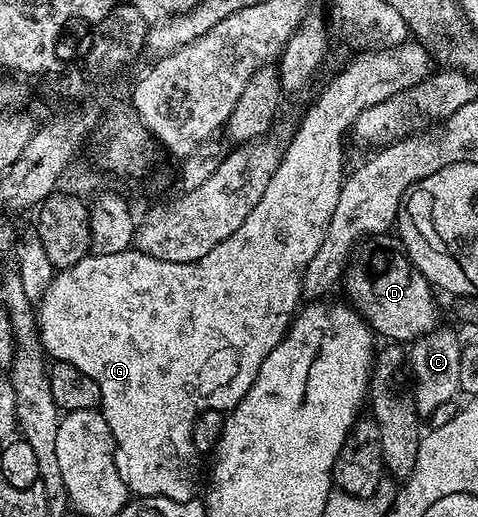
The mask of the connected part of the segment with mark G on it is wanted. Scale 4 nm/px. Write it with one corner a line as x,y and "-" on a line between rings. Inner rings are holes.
408,39
401,45
394,45
391,49
381,49
375,52
363,51
360,52
358,56
359,58
357,58
356,61
349,62
348,65
320,91
319,98
304,111
303,118
300,119
299,126
296,127
295,134
291,137
291,142
285,145
283,149
283,157
279,160
277,171
273,171
273,179
269,179
269,187
265,187
265,195
261,195
261,200
257,202
257,207
253,207
253,211
249,211
249,219
245,219
245,223
241,223
241,227
237,227
237,231
233,231
233,235
229,235
229,239
221,239
221,243
217,243
217,247
213,247
213,251
209,251
209,255
201,255
201,259
197,259
193,263
169,263
165,259
153,259
149,255
140,253
139,250
134,247
125,249
117,254
91,253
80,259
79,262
73,263
69,268
58,270
58,272
54,274
43,297
38,300
38,337
42,342
43,352
48,358
56,361
73,363
73,367
77,367
77,371
85,371
85,375
89,375
89,379
93,379
93,383
97,383
97,387
101,387
101,399
103,400
101,412
105,423
109,423
109,431
115,440
115,462
117,463
117,471
121,475
123,482
126,483
128,490
130,490
135,497
168,497
169,499
177,499
178,501
190,501
196,496
195,480
199,477
199,461
201,461
201,457
200,454
195,452
195,448
193,447
193,423
200,415
206,413
208,409
218,409
220,411
230,411
234,409
235,404
247,394
249,387
253,387
253,383
257,379
257,371
261,371
261,363
265,363
269,351
273,351
273,347
277,347
277,343
281,343
281,339
287,333
287,328
289,328
293,318
296,316
297,310
301,305
301,298
303,297
303,272
309,263
309,259
313,259
313,255
317,255
317,247
321,247
321,243
325,239
327,228
333,219
333,211
337,207
337,195
341,195
341,187
343,186
345,176
345,168
343,169
343,132
345,132
346,129
348,132
348,130
354,126
357,115
361,115
361,111
365,111
365,107
373,107
373,103
381,103
401,91
412,89
417,83
421,83
426,77
431,76
433,72
433,58
431,54
428,53
427,48
424,47
420,41
414,39

